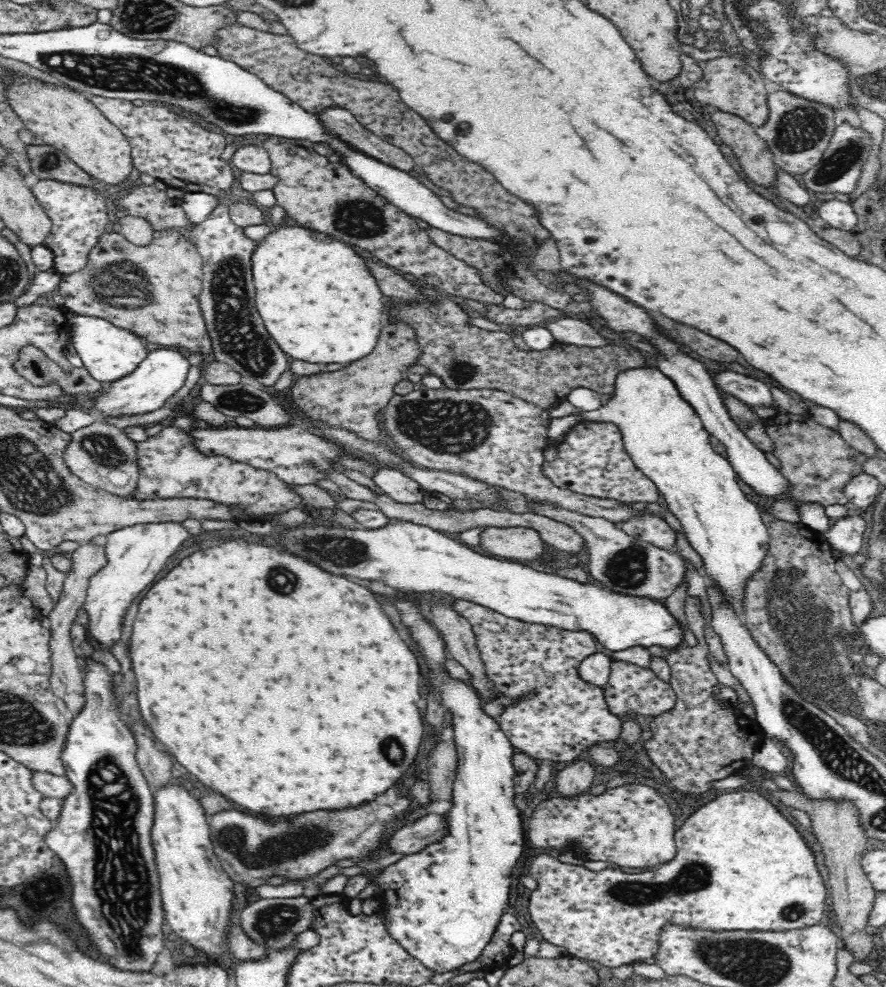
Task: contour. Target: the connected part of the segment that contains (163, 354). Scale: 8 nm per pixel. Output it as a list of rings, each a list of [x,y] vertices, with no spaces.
[[[156,350],[150,352],[148,358],[130,374],[122,376],[120,380],[114,380],[108,384],[108,388],[104,390],[104,394],[100,394],[90,412],[94,416],[98,416],[98,420],[104,418],[130,418],[130,416],[140,416],[140,414],[150,414],[158,408],[162,408],[166,404],[168,398],[172,398],[184,384],[186,384],[186,374],[192,366],[188,364],[188,358],[184,358],[180,352],[176,350]]]

